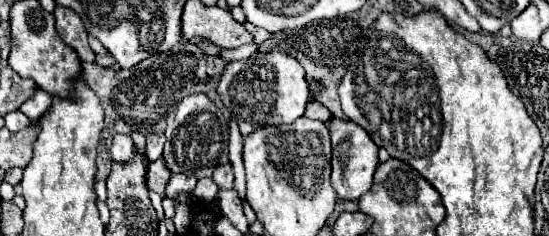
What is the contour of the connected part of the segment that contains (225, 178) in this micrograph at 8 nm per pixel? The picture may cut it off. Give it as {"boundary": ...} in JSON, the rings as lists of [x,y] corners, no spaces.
{"boundary":[[[226,164],[222,168],[216,168],[212,174],[212,180],[218,184],[220,190],[232,190],[234,188],[234,174],[232,174],[232,166]]]}

